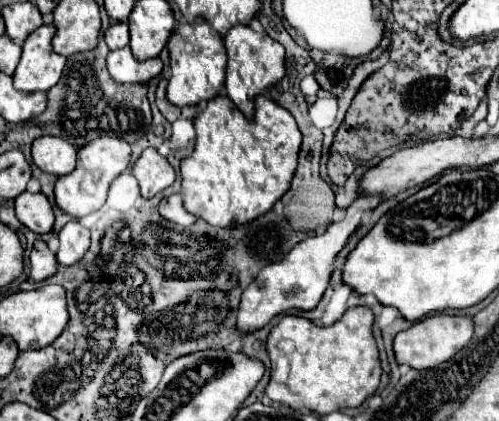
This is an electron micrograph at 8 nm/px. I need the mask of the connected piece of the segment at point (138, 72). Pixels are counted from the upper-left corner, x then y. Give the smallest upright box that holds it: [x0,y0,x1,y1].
[107,47,163,83]

